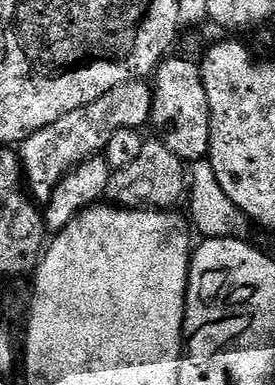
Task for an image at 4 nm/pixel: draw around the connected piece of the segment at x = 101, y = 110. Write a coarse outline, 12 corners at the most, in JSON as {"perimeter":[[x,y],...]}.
{"perimeter":[[148,81],[124,82],[19,146],[38,203],[119,128],[150,121]]}

